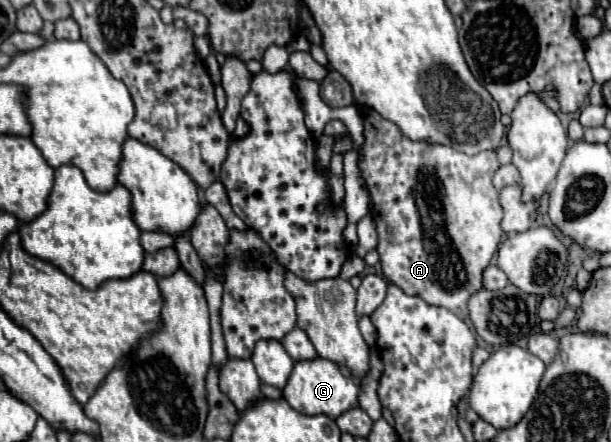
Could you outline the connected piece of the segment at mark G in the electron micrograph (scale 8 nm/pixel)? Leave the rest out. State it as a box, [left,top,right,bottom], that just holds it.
[282,357,358,419]

